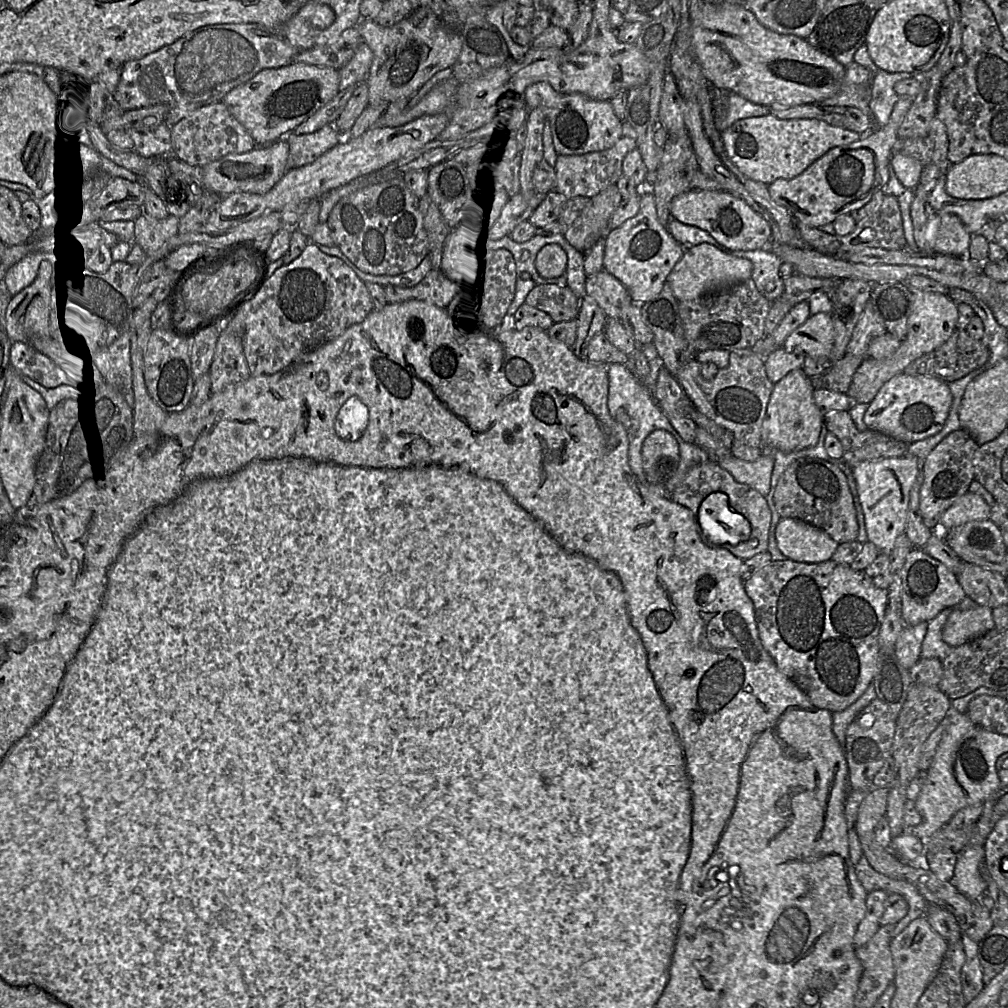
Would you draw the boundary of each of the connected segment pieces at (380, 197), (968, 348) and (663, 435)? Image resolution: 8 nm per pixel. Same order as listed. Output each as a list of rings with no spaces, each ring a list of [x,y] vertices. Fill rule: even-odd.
[[[402,177],[359,189],[339,200],[326,221],[335,245],[358,269],[372,275],[398,275],[415,269],[429,254],[418,198]]]
[[[956,329],[945,343],[913,361],[904,373],[950,383],[983,367],[989,358],[989,349],[981,339],[973,339],[965,329]]]
[[[664,430],[651,432],[641,449],[643,479],[646,486],[664,486],[675,474],[680,461],[677,440]]]

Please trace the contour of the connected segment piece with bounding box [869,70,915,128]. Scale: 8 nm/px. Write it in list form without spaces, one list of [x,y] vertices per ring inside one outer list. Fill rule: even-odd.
[[[883,70],[873,74],[869,106],[875,128],[884,127],[889,123],[893,107],[900,98],[894,91],[895,84],[914,76],[908,72],[890,73]]]

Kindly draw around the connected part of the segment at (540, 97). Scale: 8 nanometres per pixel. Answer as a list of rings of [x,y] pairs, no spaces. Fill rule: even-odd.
[[[538,82],[525,91],[524,106],[535,108],[548,122],[555,151],[560,156],[574,156],[605,151],[623,135],[623,121],[617,117],[609,101],[594,100],[581,94],[563,94],[548,83]]]

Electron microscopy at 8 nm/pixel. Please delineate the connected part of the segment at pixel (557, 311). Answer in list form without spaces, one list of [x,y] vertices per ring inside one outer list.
[[[539,284],[529,292],[525,304],[546,312],[556,323],[576,320],[581,300],[567,286]]]

